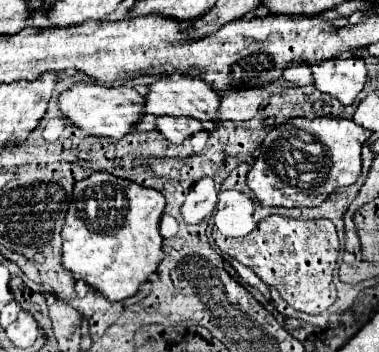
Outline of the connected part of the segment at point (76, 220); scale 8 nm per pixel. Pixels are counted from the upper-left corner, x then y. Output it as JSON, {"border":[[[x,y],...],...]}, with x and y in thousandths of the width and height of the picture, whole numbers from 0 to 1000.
{"border":[[[280,486],[248,491],[232,509],[201,520],[195,565],[185,577],[174,639],[164,651],[169,679],[169,724],[164,753],[195,776],[195,787],[227,798],[237,815],[264,827],[290,855],[322,855],[364,832],[369,810],[391,798],[396,776],[406,776],[427,741],[427,668],[417,656],[427,599],[433,599],[433,554],[412,537],[375,531],[348,514],[327,514]]]}

